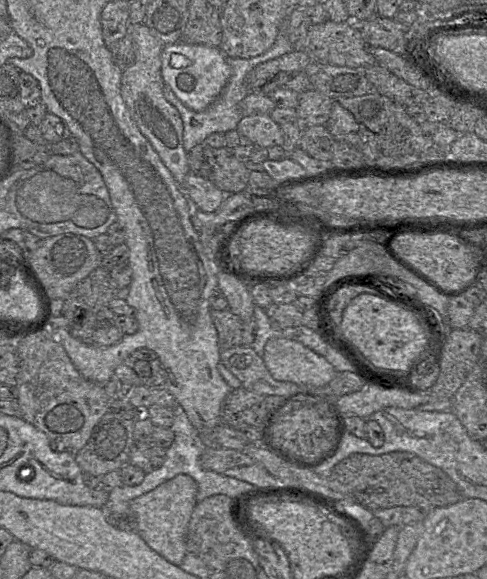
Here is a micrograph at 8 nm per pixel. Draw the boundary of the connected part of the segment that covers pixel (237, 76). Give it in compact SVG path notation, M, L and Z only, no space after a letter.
M286 17L285 21L281 25L280 33L274 45L268 51L252 58L227 57L227 62L231 67L231 75L228 82L215 101L201 112L196 112L187 108L164 83L164 96L167 101L177 109L183 122L183 145L186 152L188 153L196 145L203 143L211 133L227 133L228 131L236 130L239 121L243 117L241 101L249 93L247 74L257 65L280 57L292 50L292 44L288 39Z

